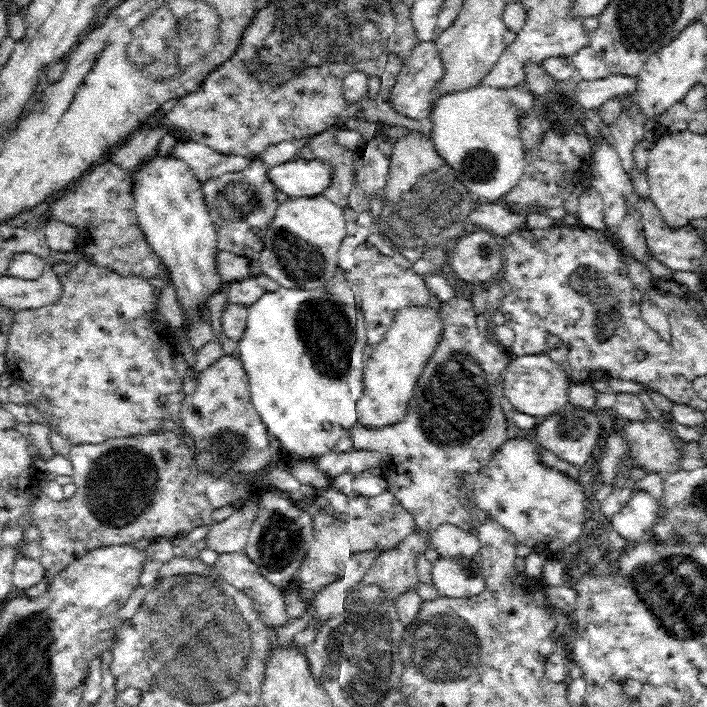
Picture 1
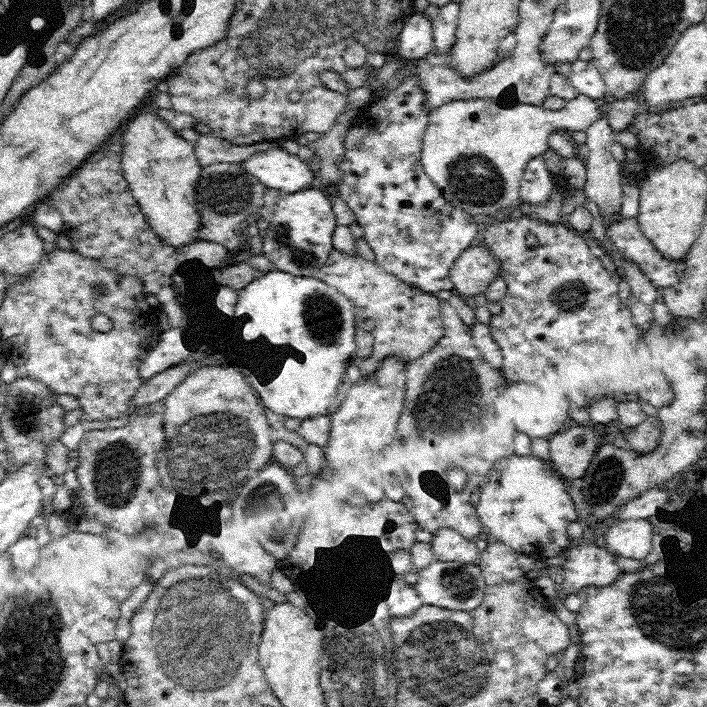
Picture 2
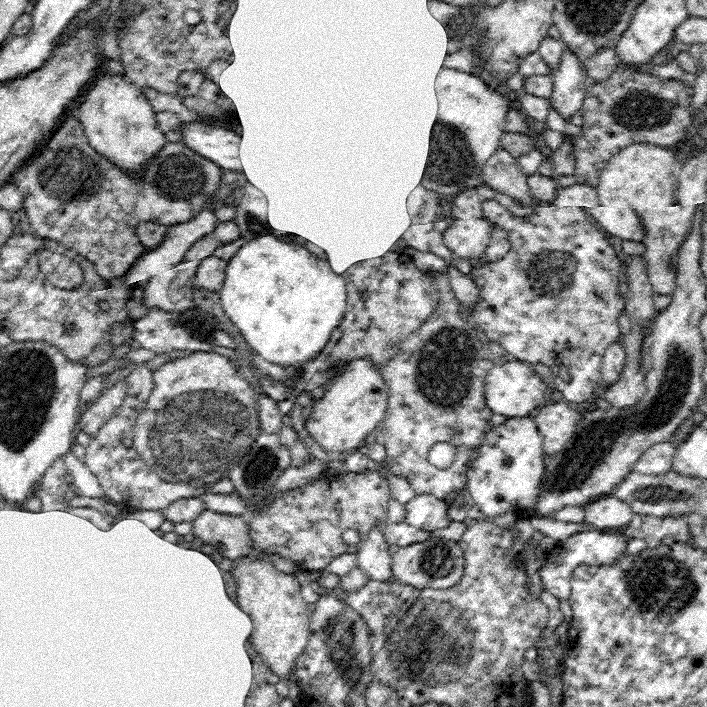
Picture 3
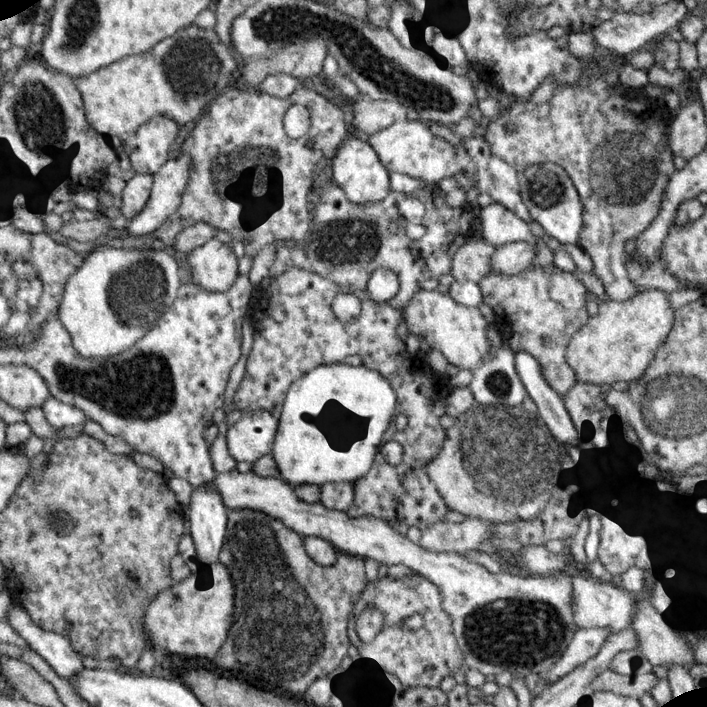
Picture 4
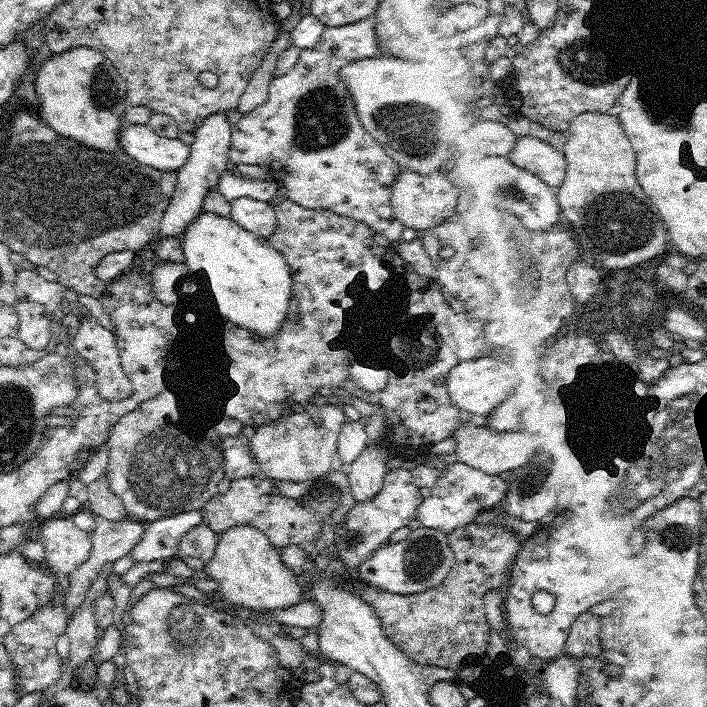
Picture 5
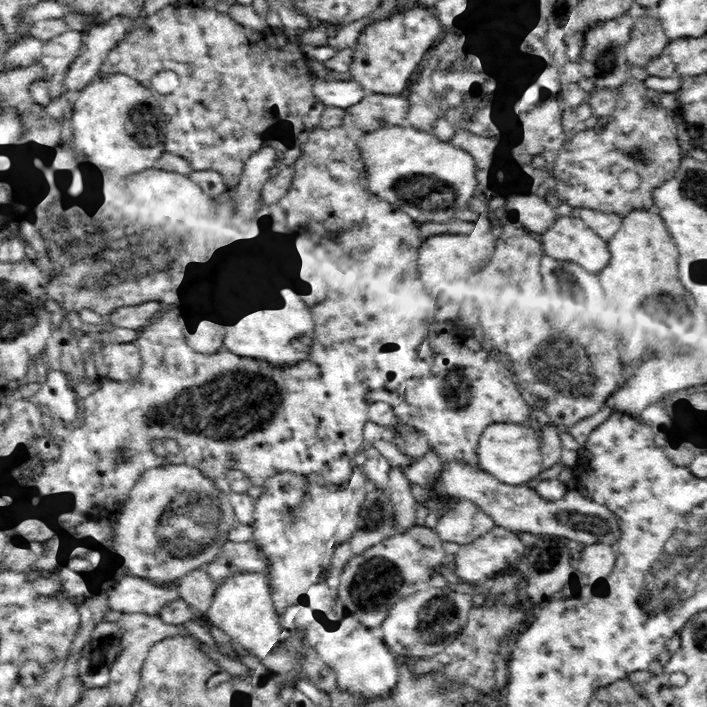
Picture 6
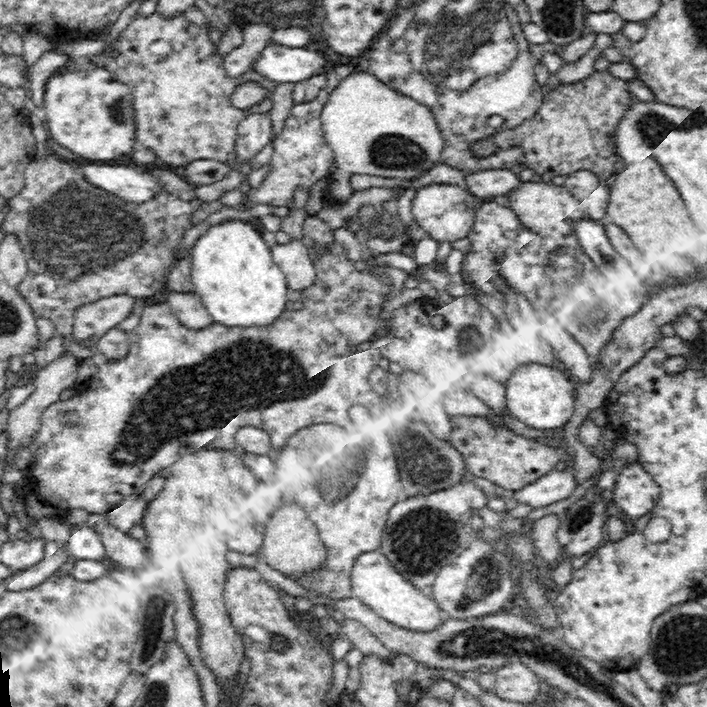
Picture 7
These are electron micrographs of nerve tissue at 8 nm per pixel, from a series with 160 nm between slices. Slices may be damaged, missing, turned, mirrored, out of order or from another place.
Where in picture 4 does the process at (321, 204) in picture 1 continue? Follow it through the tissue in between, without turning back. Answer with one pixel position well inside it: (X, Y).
(250, 439)

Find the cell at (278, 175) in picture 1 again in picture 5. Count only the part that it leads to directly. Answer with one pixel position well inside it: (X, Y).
(140, 143)

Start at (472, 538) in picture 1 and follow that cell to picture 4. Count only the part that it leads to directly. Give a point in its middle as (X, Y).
(501, 226)

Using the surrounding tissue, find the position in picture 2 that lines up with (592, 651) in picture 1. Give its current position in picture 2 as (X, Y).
(592, 666)

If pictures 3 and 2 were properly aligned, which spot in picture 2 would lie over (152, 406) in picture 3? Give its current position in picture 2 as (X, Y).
(158, 431)

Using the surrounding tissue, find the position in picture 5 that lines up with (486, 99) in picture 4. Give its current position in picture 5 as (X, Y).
(528, 516)

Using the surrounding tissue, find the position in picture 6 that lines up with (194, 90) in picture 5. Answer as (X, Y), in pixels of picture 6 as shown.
(235, 143)

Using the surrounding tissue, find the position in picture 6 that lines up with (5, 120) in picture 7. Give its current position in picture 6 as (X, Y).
(28, 110)

